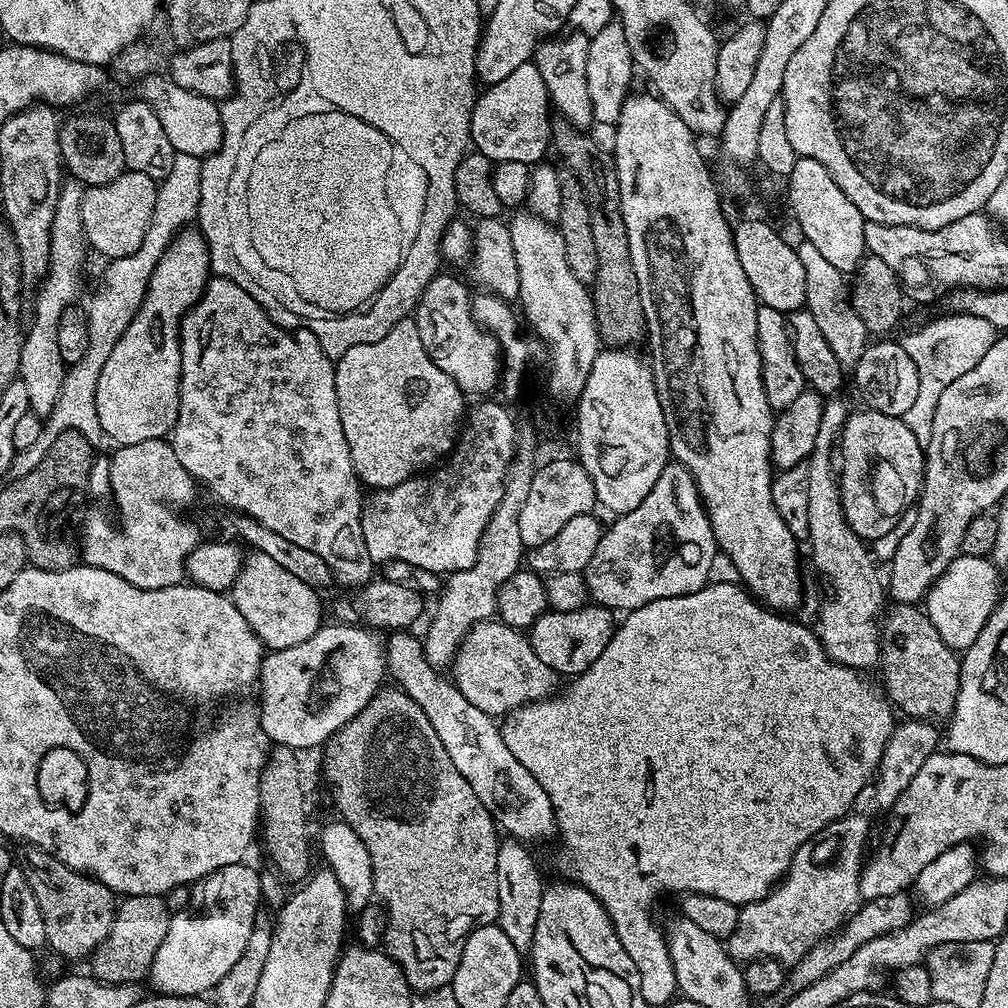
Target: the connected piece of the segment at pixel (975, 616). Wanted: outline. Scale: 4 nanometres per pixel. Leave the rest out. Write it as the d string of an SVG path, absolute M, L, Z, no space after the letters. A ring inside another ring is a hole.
M961 554L954 558L954 562L950 562L950 566L938 577L922 601L930 622L934 622L934 630L938 630L938 635L942 637L942 642L946 642L946 646L957 650L974 646L982 634L982 628L1002 599L1000 580L1002 573L987 556Z

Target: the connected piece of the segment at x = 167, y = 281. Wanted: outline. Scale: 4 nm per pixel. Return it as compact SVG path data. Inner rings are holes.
M196 226L185 227L162 254L158 266L154 266L154 274L150 278L146 298L138 314L134 314L130 326L126 326L122 338L118 338L118 342L114 345L106 366L102 366L102 374L98 374L98 394L96 395L98 422L102 422L105 437L109 441L113 440L113 445L162 440L171 433L178 418L180 405L180 371L182 370L180 324L185 314L200 301L211 272L212 263L208 253L208 243Z

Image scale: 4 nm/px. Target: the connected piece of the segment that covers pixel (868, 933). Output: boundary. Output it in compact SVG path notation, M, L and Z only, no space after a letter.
M901 894L861 903L860 909L845 922L839 932L833 932L831 936L818 941L799 962L791 965L786 976L787 991L801 992L806 986L818 982L818 978L822 978L830 970L842 966L842 962L846 962L846 958L850 958L850 954L854 954L856 950L866 946L866 942L907 927L914 916L912 904L907 900L908 898L907 895Z

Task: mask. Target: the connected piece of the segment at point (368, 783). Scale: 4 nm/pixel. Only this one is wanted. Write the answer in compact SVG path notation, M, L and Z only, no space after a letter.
M381 687L374 698L370 698L368 705L359 712L353 720L346 722L328 739L323 745L324 752L324 776L328 779L328 784L332 787L332 796L336 799L336 808L340 811L339 819L348 823L358 834L366 849L369 850L370 861L373 867L373 886L375 895L384 899L382 903L383 911L386 913L386 923L384 926L382 944L388 947L387 955L391 957L397 967L401 969L408 987L413 993L423 994L433 992L439 988L446 988L451 985L454 974L458 970L458 962L462 958L464 941L470 933L481 924L495 924L500 918L500 907L498 906L498 850L500 849L501 837L496 836L498 825L492 819L491 814L478 802L478 794L470 790L470 782L458 774L454 767L454 762L450 762L450 754L446 754L446 746L442 746L438 734L434 734L434 726L430 726L430 718L422 714L422 706L414 702L399 687Z

